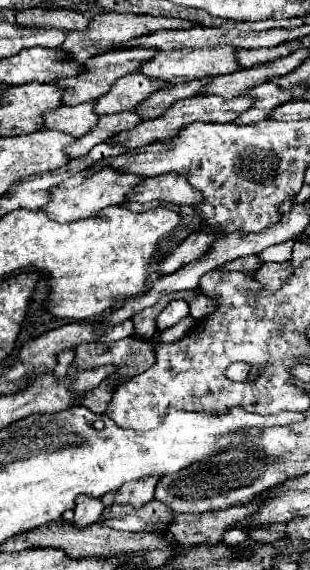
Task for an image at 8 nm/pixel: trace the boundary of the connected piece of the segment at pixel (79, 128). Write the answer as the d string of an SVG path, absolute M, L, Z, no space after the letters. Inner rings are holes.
M94 101L80 103L76 107L62 105L60 109L46 113L46 127L66 131L70 135L84 135L94 127L98 121L98 115L94 113Z

